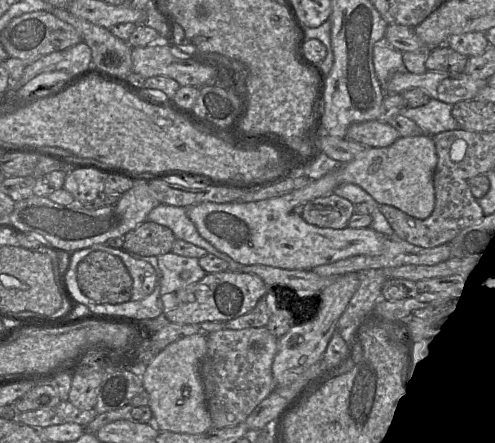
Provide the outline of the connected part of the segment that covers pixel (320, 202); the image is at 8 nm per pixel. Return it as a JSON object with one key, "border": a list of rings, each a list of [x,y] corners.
{"border":[[[333,193],[307,202],[301,216],[307,223],[320,228],[345,229],[354,213],[352,202]]]}

